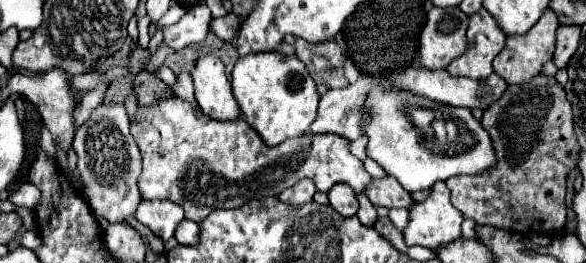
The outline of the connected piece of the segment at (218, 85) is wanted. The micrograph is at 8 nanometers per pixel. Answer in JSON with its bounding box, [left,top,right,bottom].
[191,55,241,121]

